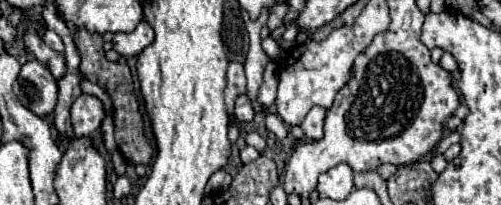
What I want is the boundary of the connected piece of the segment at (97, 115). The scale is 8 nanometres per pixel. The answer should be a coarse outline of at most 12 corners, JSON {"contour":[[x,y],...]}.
{"contour":[[81,94],[71,106],[75,136],[93,134],[105,116],[103,102]]}

